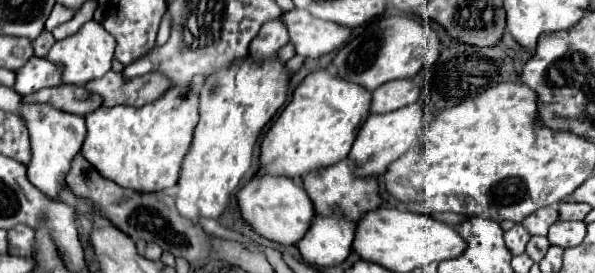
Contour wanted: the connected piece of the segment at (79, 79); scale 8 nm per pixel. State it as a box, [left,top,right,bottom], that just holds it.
[48,20,114,86]

